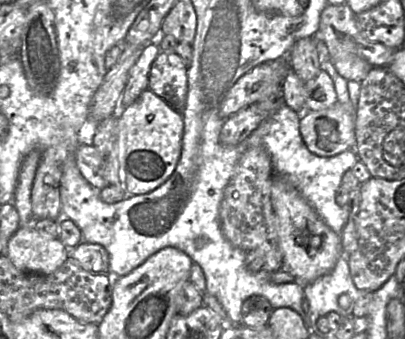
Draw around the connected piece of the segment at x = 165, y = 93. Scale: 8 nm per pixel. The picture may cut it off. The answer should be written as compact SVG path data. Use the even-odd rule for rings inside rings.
M160 52L154 59L148 88L182 113L188 92L188 68L175 52Z

